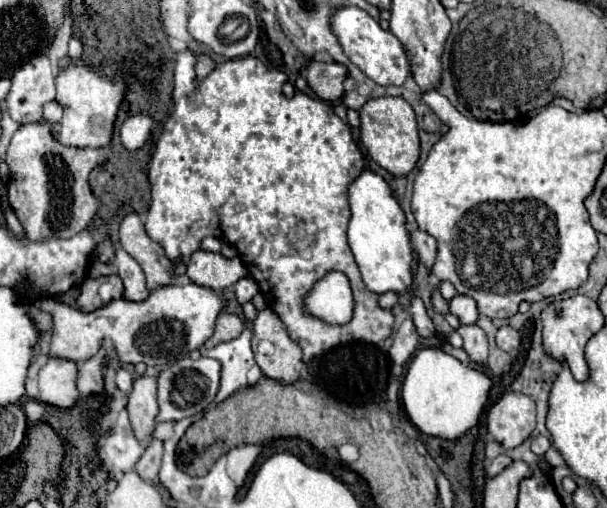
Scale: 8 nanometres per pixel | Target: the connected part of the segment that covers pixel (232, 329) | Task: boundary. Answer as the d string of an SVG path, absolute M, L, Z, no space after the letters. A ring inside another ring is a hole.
M220 313L220 317L216 319L216 329L214 329L214 335L204 343L206 349L212 349L214 345L226 341L226 339L234 339L242 333L244 329L244 321L234 315L234 313Z

